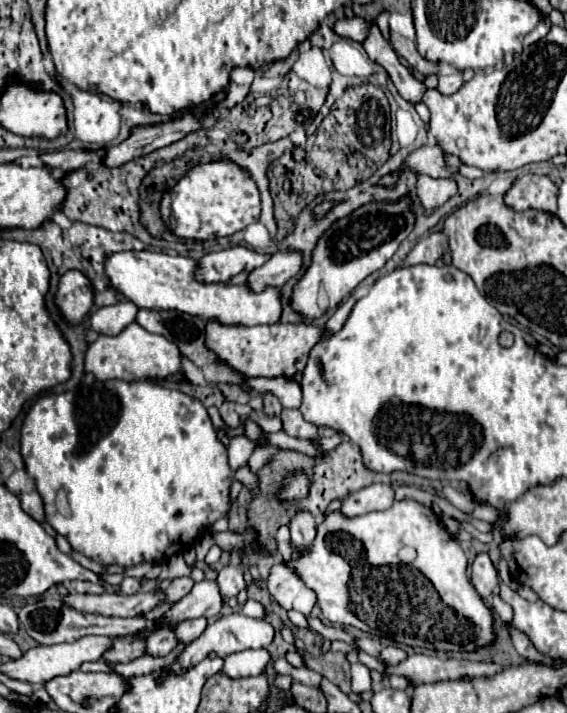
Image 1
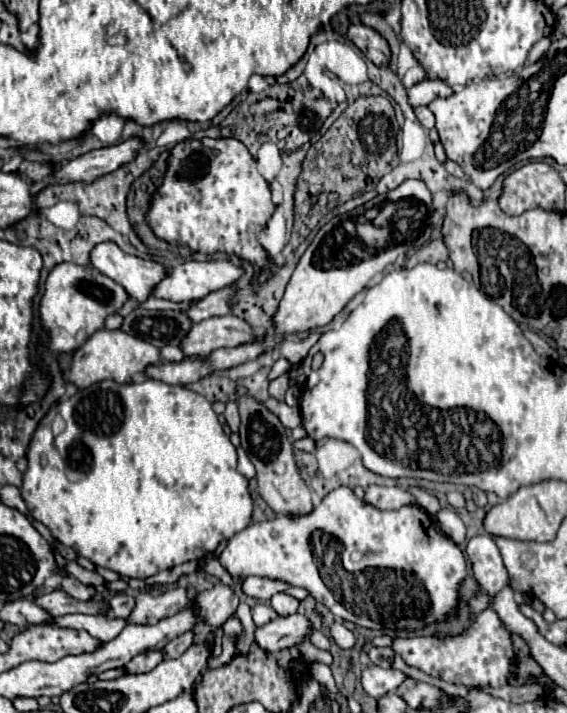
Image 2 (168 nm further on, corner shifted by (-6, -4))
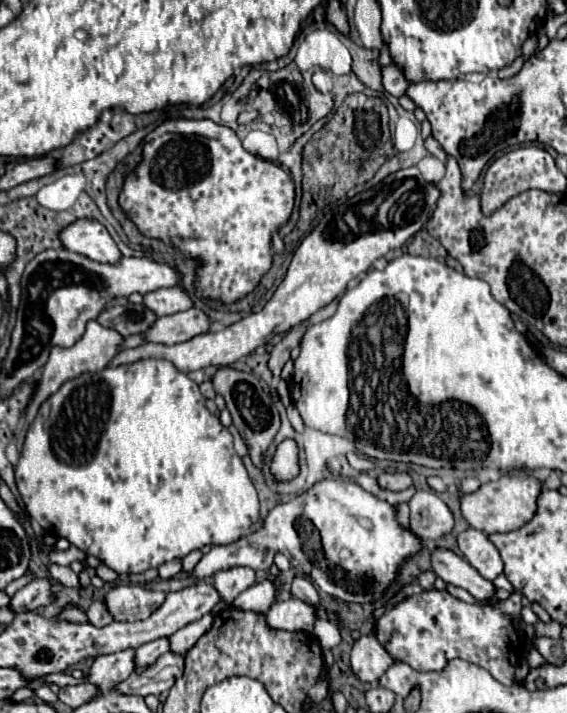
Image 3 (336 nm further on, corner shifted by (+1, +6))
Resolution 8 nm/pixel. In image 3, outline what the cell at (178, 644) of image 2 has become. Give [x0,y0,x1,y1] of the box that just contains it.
[135,637,169,669]

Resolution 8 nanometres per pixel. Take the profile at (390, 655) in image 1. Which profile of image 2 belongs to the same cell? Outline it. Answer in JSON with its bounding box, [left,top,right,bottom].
[392,609,514,687]

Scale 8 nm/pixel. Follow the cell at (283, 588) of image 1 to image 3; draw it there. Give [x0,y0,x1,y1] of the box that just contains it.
[211,567,255,605]

